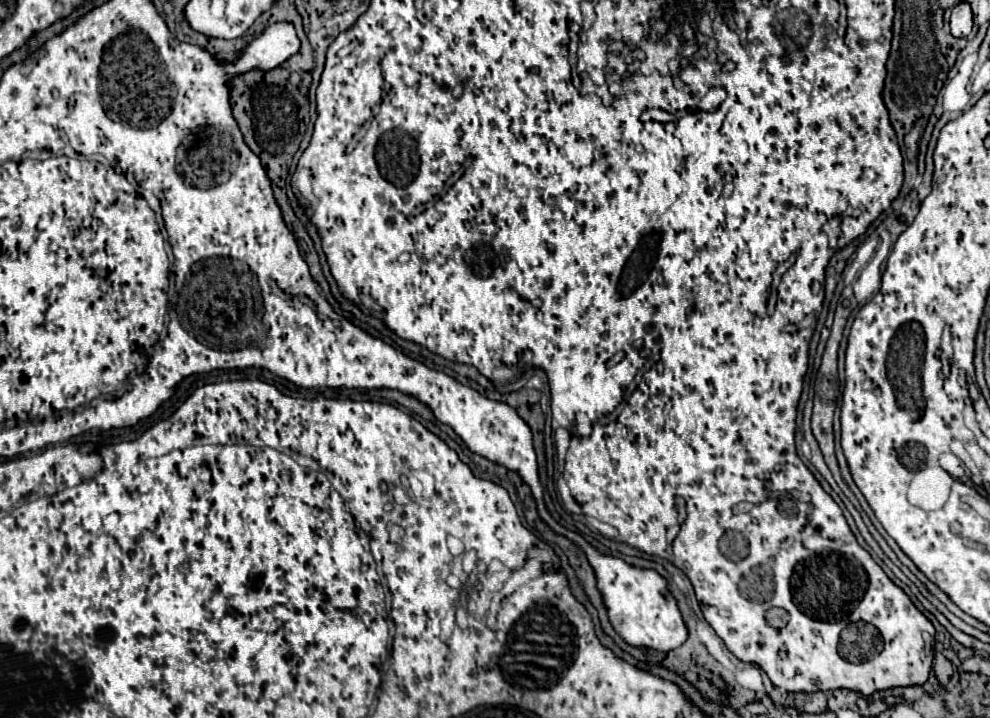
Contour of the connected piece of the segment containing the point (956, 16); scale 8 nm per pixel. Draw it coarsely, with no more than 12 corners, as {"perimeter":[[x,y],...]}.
{"perimeter":[[969,3],[952,9],[950,31],[967,37],[973,27]]}

